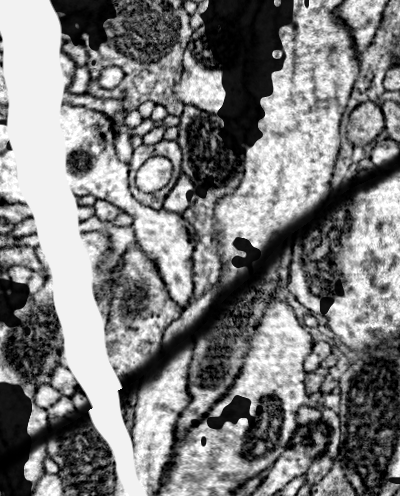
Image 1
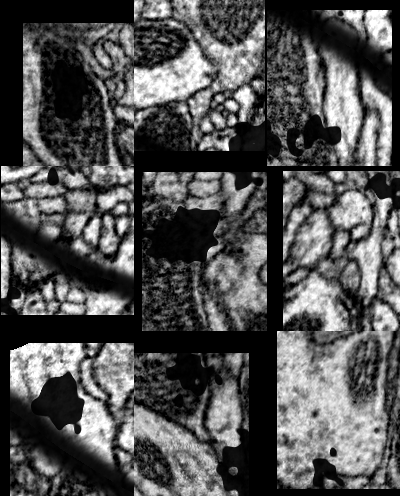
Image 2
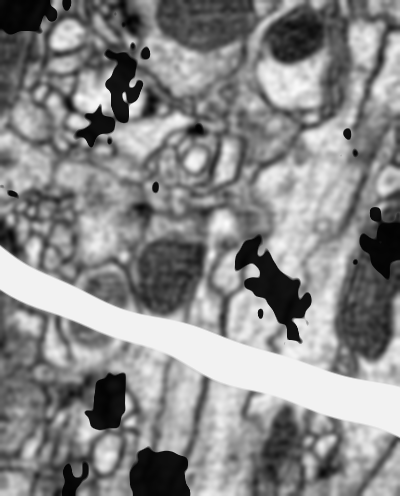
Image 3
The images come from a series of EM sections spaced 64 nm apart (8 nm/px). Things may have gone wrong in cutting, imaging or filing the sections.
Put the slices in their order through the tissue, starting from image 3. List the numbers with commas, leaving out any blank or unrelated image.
3, 1, 2

